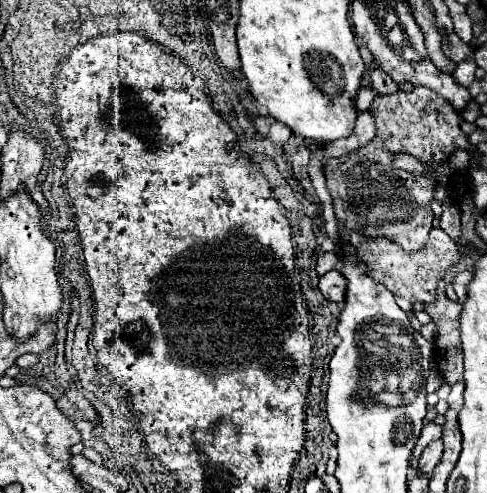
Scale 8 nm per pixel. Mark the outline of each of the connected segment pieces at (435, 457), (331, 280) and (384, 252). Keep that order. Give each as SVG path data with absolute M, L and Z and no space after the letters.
M434 440L434 442L430 442L430 444L424 448L422 456L418 458L418 468L416 468L414 472L416 472L416 474L430 476L432 470L434 470L434 466L438 464L440 456L442 456L442 440Z
M332 270L324 276L320 276L318 280L318 290L322 292L324 298L328 298L330 302L342 304L344 300L344 292L346 292L346 280L338 270Z
M432 228L430 238L424 244L424 248L418 252L412 252L412 254L404 252L402 246L398 246L396 242L392 242L384 236L364 236L360 232L350 232L348 242L352 246L356 246L358 254L364 258L364 262L368 262L368 272L372 274L372 278L382 282L396 296L406 298L410 304L414 304L414 302L428 304L430 300L434 300L438 280L444 276L448 266L452 266L460 260L456 242L442 228Z

